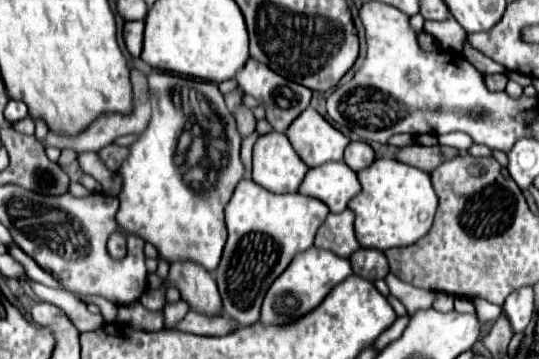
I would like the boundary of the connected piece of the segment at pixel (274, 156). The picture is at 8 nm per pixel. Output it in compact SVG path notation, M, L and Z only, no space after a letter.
M284 133L260 135L252 153L252 179L272 193L296 193L308 167Z

